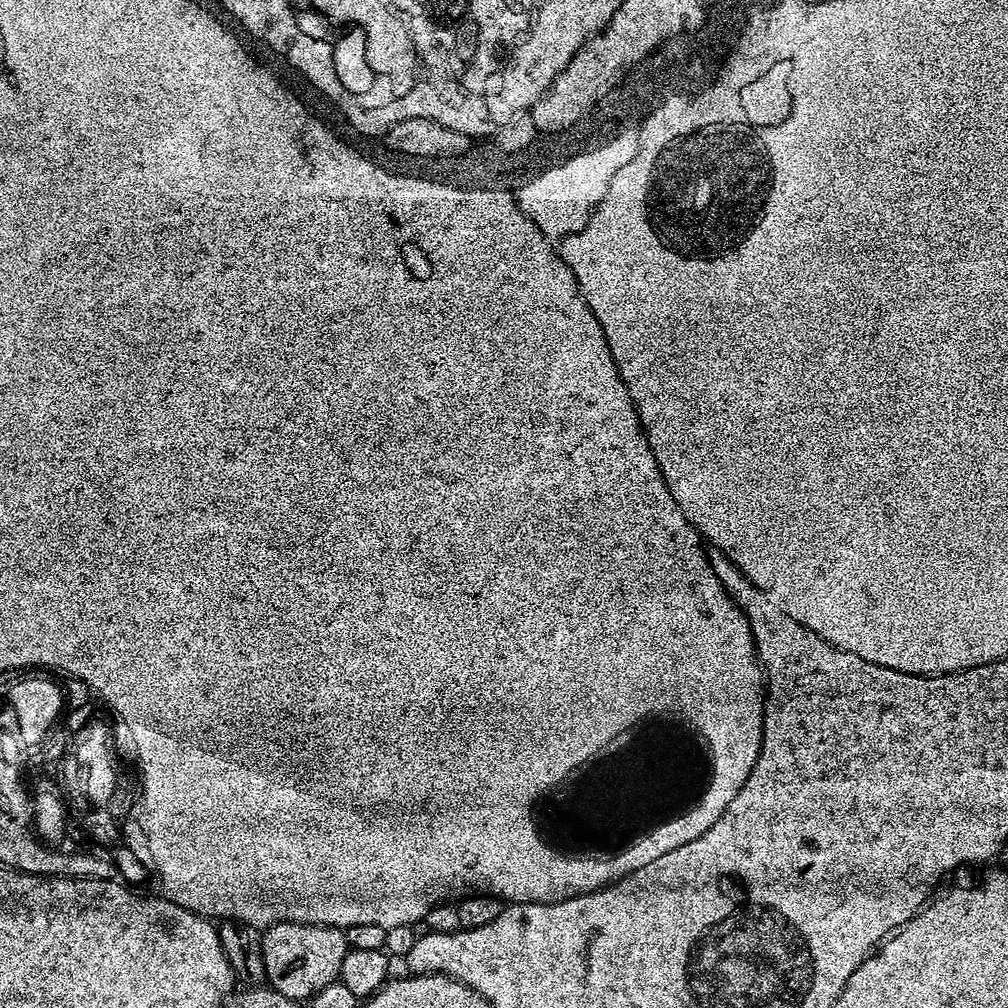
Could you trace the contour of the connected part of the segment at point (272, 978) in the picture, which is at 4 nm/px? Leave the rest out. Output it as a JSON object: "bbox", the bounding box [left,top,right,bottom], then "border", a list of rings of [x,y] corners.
{"bbox":[260,920,350,1002],"border":[[[298,920],[269,923],[260,941],[264,976],[272,991],[301,1002],[311,1001],[324,987],[339,981],[342,958],[350,951],[344,929]]]}

